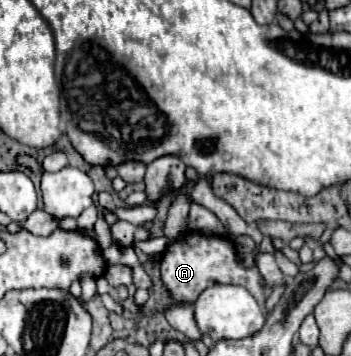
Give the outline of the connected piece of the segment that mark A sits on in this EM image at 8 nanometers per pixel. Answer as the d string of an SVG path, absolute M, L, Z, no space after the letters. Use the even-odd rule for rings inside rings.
M177 238L161 256L161 280L173 300L195 302L197 296L213 284L237 284L247 288L261 304L265 302L265 288L257 268L243 268L235 246L227 238Z

